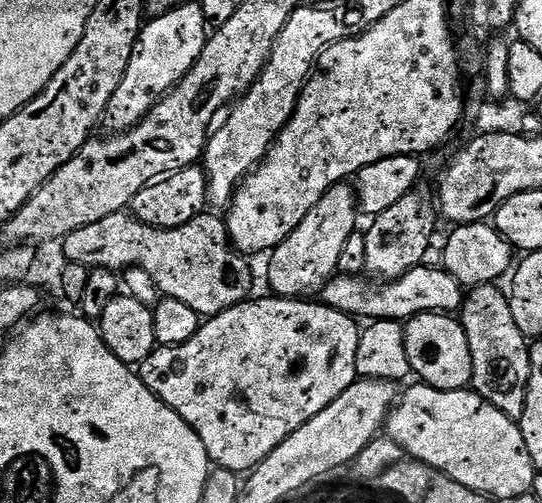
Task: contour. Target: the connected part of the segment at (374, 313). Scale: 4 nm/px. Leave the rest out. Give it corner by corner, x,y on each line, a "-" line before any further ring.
422,266
409,270
400,280
389,280
386,282
372,282
370,279
362,280
364,277
359,274
336,274
328,280
321,293
322,303
346,312
348,316
362,318
367,316
371,320
398,320
406,322
412,316
422,312
437,312
440,314
455,314
462,309
465,299
465,289
463,285
453,278
442,266
437,268
424,268

